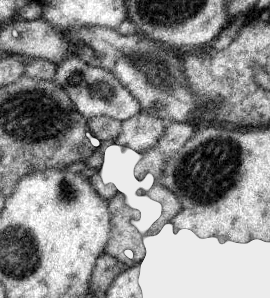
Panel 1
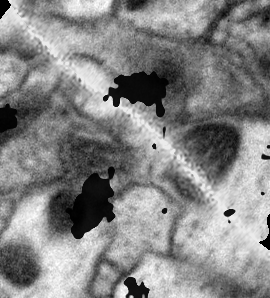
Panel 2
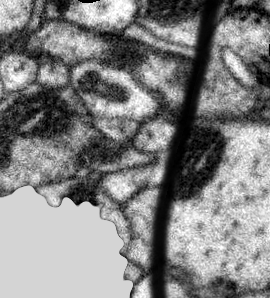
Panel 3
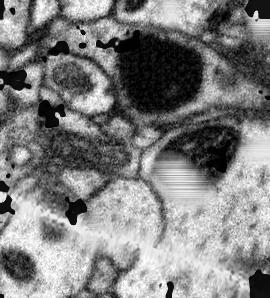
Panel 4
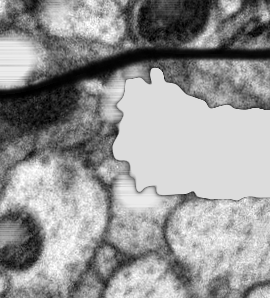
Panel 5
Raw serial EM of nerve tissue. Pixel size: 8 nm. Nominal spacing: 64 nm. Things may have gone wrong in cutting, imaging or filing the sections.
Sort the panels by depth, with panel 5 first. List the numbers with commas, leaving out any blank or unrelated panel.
5, 1, 3, 2, 4

